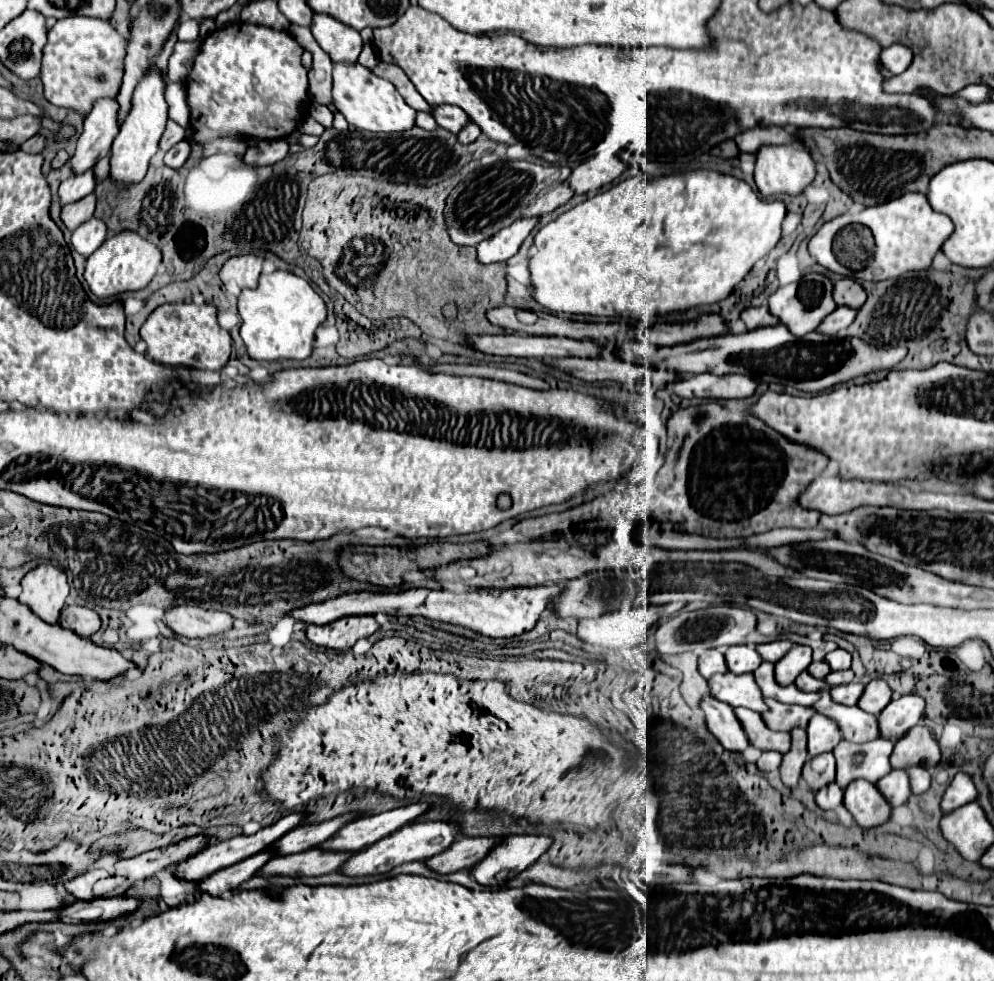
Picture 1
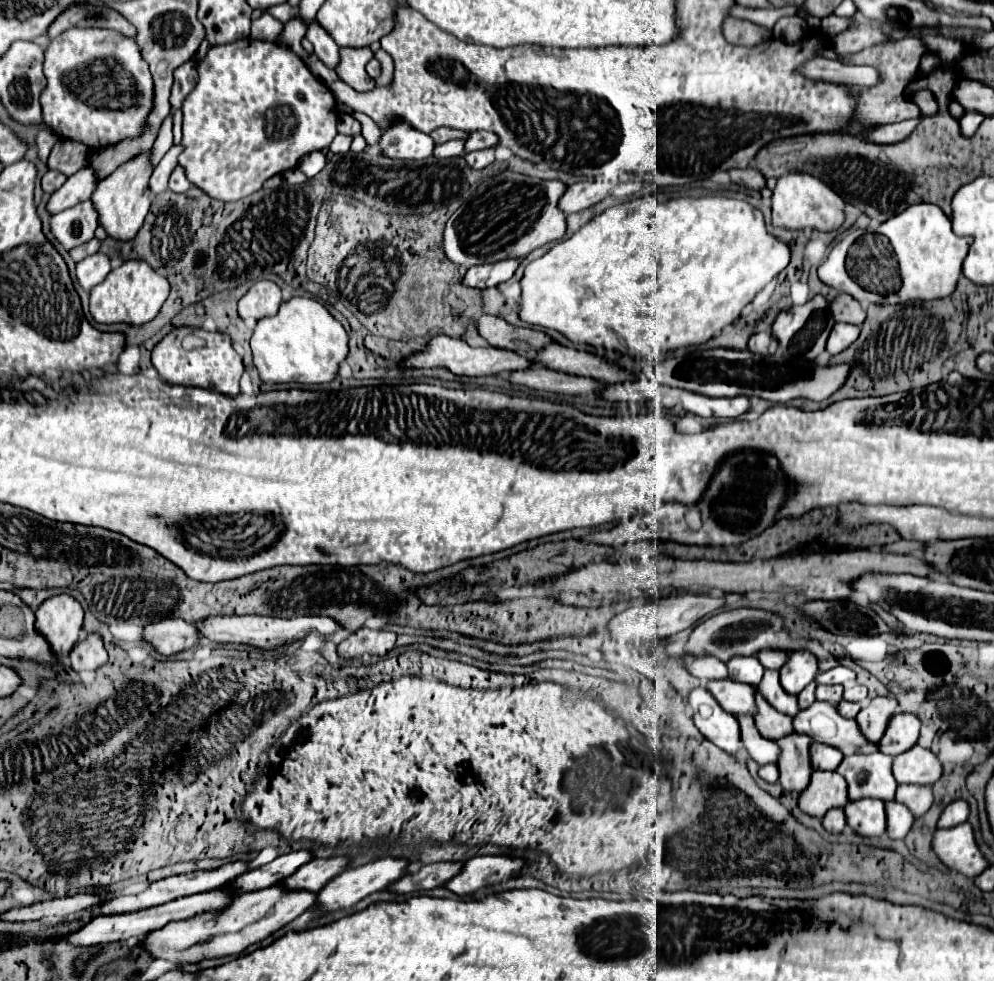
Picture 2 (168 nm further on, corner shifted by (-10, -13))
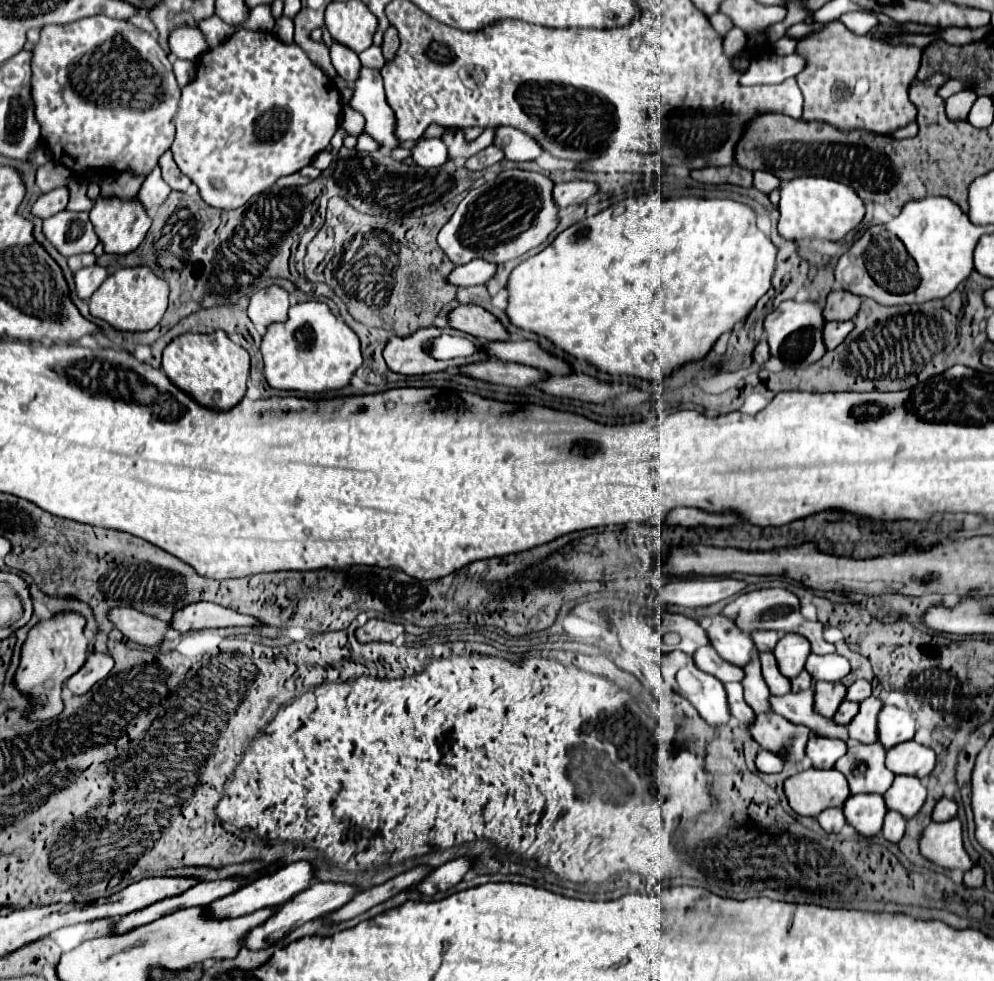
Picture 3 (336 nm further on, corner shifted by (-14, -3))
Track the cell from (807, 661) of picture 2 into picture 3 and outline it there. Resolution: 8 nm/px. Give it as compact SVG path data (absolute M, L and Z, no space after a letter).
M785 634L775 646L773 654L777 658L777 664L783 676L795 678L799 676L799 672L805 670L807 656L811 654L811 644L807 642L807 638L799 634Z

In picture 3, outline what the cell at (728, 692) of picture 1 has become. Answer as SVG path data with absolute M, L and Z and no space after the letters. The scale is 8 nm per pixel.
M711 646L699 648L699 652L695 652L693 660L695 660L695 666L699 666L699 670L719 678L723 684L727 684L727 682L741 682L743 676L745 676L743 668L725 662Z

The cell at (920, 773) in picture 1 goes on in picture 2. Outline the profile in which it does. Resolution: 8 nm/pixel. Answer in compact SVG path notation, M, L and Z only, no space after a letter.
M901 784L895 792L895 802L907 806L915 818L923 816L933 804L933 792L929 786Z

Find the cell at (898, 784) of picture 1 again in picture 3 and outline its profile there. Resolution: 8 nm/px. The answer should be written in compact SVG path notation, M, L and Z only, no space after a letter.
M889 810L887 816L885 816L885 824L883 824L883 834L889 842L899 842L905 834L905 826L907 826L907 820L905 816L899 816L899 812L895 810Z

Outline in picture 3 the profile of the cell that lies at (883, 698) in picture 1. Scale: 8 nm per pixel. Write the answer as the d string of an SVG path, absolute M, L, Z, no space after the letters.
M869 696L861 702L859 714L849 722L849 736L863 744L877 742L877 716L883 708L883 702L877 696Z

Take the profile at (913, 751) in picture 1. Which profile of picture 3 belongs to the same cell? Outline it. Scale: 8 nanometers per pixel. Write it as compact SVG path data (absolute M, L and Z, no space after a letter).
M901 742L887 750L887 768L895 774L909 774L925 778L935 768L935 752L923 744Z

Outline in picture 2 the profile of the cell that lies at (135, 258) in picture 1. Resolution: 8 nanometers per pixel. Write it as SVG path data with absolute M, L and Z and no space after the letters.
M125 262L119 268L111 270L107 278L91 290L91 302L89 302L89 312L99 324L133 324L133 326L143 326L151 322L163 302L169 296L169 282L159 276L147 262Z

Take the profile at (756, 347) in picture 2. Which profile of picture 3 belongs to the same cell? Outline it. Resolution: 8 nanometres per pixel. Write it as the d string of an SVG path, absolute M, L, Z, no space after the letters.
M761 340L761 342L755 346L755 350L753 350L753 360L755 360L757 364L763 364L763 362L769 360L769 346L767 346L767 340Z

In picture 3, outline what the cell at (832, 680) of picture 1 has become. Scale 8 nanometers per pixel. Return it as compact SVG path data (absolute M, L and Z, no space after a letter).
M857 680L847 688L847 700L861 702L869 696L871 696L871 682L867 682L867 680Z

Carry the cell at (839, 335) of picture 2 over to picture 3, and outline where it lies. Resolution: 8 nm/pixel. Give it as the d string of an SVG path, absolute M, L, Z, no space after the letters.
M851 320L849 322L827 322L823 330L823 340L825 340L827 350L835 350L853 328L855 324Z

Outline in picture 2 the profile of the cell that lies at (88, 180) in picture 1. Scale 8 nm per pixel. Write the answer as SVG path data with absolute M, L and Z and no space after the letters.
M91 200L51 216L51 234L69 252L75 246L89 242L95 236L97 218L91 210Z

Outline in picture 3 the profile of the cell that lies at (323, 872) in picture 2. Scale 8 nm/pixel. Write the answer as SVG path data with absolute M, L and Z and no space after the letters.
M299 860L295 864L287 864L287 866L279 868L273 874L267 874L267 876L261 876L261 878L249 882L247 886L239 888L237 892L233 892L221 900L215 900L213 904L209 904L209 910L217 918L235 918L235 916L251 914L251 912L265 908L265 906L281 906L287 900L291 900L293 896L297 896L299 892L303 892L303 888L309 888L313 878L315 878L315 868L311 868L311 862Z

